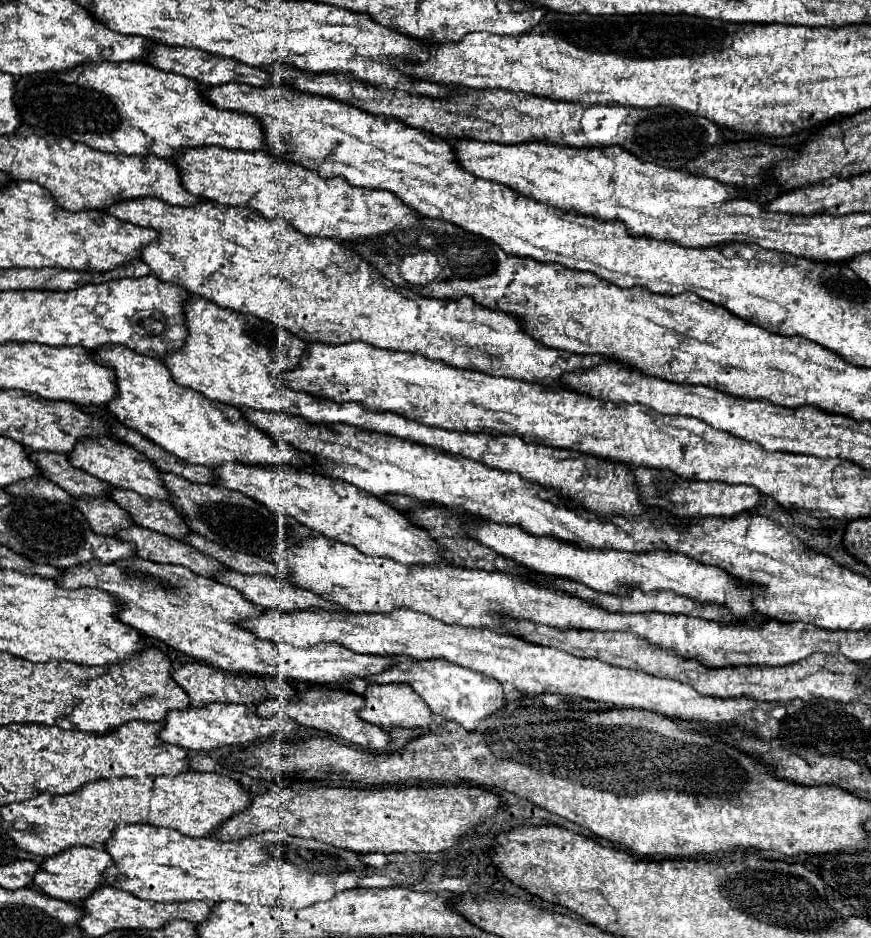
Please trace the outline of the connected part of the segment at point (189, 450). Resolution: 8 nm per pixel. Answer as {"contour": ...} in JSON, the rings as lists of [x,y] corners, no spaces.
{"contour":[[[105,348],[105,352],[95,352],[95,358],[109,364],[117,372],[119,396],[107,406],[113,410],[117,420],[141,432],[181,460],[209,468],[223,466],[227,462],[247,466],[291,464],[297,468],[305,468],[307,464],[307,468],[311,468],[311,460],[315,460],[307,452],[301,452],[289,444],[285,446],[273,440],[273,436],[261,432],[257,426],[245,420],[239,408],[213,402],[193,388],[177,384],[163,360],[141,356],[129,348]]]}

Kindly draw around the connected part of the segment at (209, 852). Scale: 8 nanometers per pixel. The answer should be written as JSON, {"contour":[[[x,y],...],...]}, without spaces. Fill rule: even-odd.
{"contour":[[[133,824],[133,826],[119,826],[113,832],[113,836],[105,842],[105,848],[115,860],[115,864],[105,874],[107,884],[131,892],[141,900],[153,900],[153,902],[233,900],[241,904],[259,902],[259,904],[299,910],[305,906],[313,906],[317,902],[331,900],[337,892],[357,888],[359,880],[371,874],[371,866],[365,866],[361,854],[353,850],[335,848],[319,840],[289,836],[283,832],[261,832],[257,836],[247,836],[239,842],[221,842],[217,838],[189,838],[171,828]]]}

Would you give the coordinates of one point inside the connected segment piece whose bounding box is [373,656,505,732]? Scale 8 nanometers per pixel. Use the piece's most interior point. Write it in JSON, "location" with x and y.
{"location":[466,697]}

